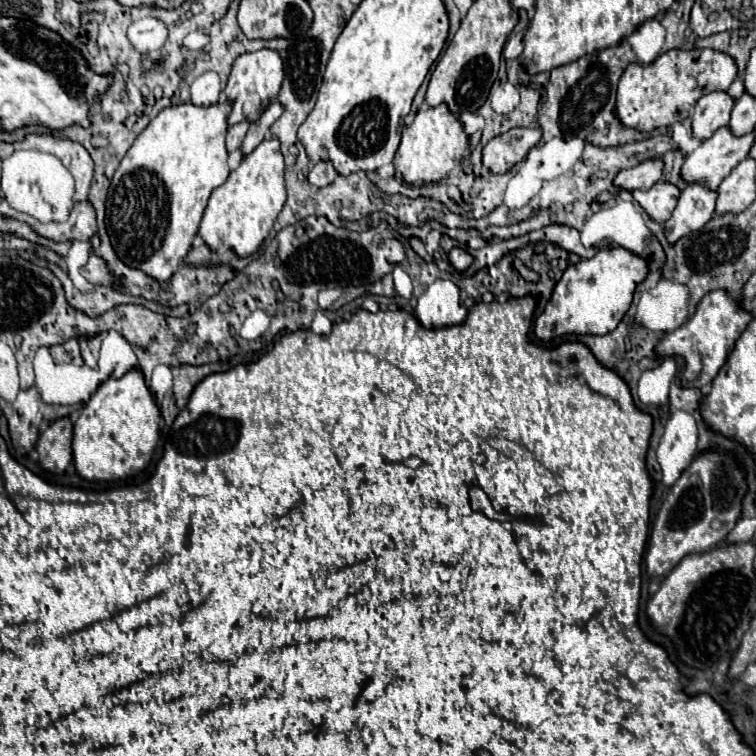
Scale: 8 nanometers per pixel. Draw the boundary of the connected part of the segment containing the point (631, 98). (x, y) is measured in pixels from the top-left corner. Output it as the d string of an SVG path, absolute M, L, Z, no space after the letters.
M672 49L662 53L654 63L650 65L640 65L640 63L630 63L620 77L618 83L618 93L616 93L616 105L614 105L614 115L618 117L620 125L650 133L652 129L658 127L672 127L676 121L684 121L690 111L694 109L696 101L702 95L708 95L712 91L726 91L730 83L736 79L736 63L732 57L714 51L714 49Z

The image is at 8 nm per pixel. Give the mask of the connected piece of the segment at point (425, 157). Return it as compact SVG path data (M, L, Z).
M446 105L422 109L412 125L402 131L402 141L394 157L394 169L400 173L402 181L412 183L440 183L450 175L450 171L462 161L468 151L468 137L462 123L448 111Z

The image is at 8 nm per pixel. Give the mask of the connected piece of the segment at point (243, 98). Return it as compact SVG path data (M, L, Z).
M260 49L256 53L244 53L234 61L228 85L224 89L226 99L232 103L232 113L228 115L228 127L240 123L240 121L256 121L272 103L272 99L278 97L280 85L284 79L282 71L282 59L272 49Z

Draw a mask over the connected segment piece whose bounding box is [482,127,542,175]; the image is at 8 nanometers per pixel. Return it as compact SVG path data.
M510 129L498 135L482 149L482 163L490 173L508 173L516 163L520 163L532 147L538 145L542 133L540 129Z

